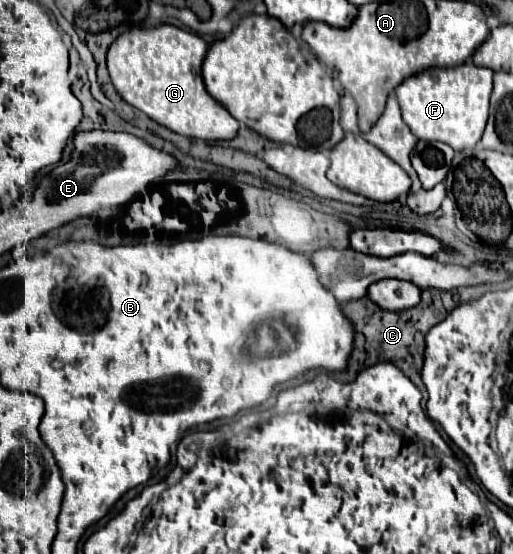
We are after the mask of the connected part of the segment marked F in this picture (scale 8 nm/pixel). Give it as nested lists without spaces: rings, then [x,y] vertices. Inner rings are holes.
[[[468,60],[454,68],[430,68],[406,78],[396,88],[404,122],[416,138],[438,140],[454,150],[474,148],[480,142],[488,120],[492,74],[492,70],[478,68]]]

